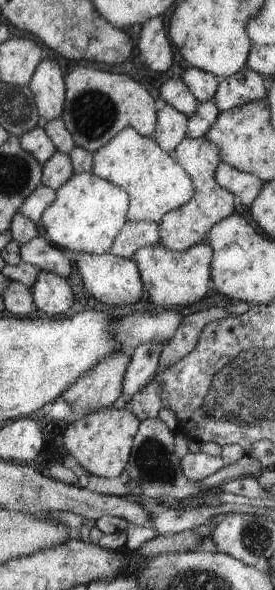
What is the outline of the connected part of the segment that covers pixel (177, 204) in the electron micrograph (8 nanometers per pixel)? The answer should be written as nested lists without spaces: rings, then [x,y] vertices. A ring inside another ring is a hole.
[[[125,128],[115,138],[109,140],[109,144],[105,144],[105,147],[94,153],[94,160],[92,174],[119,186],[129,194],[131,199],[129,200],[128,221],[159,223],[169,212],[184,207],[196,194],[195,182],[189,177],[187,170],[179,165],[171,154],[164,152],[152,137],[145,137],[137,133],[136,129]]]

